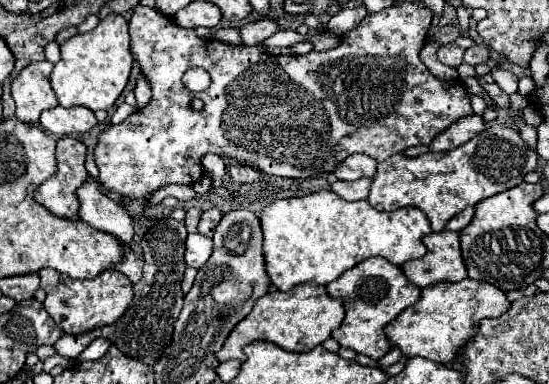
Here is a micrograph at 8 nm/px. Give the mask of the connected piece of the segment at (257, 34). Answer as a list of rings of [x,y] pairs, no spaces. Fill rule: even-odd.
[[[265,18],[265,20],[259,20],[259,22],[247,22],[241,28],[241,38],[243,38],[245,46],[255,46],[255,44],[263,42],[265,38],[273,36],[277,30],[281,30],[279,24],[271,18]]]

